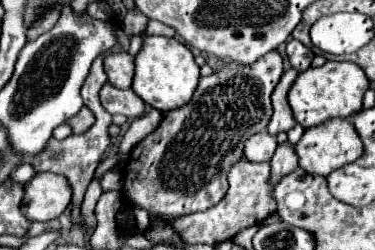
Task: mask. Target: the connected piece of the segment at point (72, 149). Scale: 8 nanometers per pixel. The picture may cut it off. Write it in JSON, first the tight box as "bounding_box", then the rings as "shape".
{"bounding_box":[30,57,112,231],"shape":[[[96,57],[94,63],[92,63],[92,69],[90,69],[90,75],[82,87],[82,99],[84,99],[84,105],[90,107],[90,110],[96,115],[96,123],[90,127],[90,131],[86,131],[84,135],[70,135],[66,137],[64,141],[58,141],[58,139],[50,139],[50,147],[46,147],[46,151],[42,151],[42,155],[38,155],[38,159],[30,159],[30,163],[36,167],[36,171],[52,171],[52,173],[60,173],[60,175],[66,175],[68,177],[68,183],[74,191],[74,201],[76,201],[76,213],[70,213],[70,217],[82,227],[84,231],[84,221],[82,221],[82,213],[80,213],[80,205],[82,205],[82,199],[84,199],[84,193],[86,193],[86,187],[90,185],[92,177],[94,177],[94,171],[104,155],[104,151],[108,149],[110,145],[110,135],[108,135],[108,127],[112,123],[112,117],[110,113],[102,107],[100,103],[100,97],[98,97],[98,91],[102,89],[102,85],[106,83],[106,73],[104,73],[104,65],[102,65],[104,57]]]}

